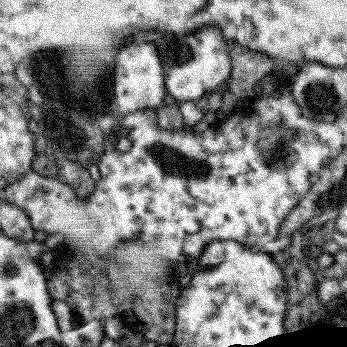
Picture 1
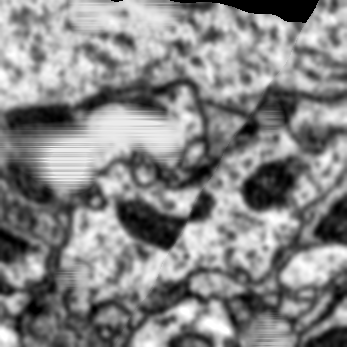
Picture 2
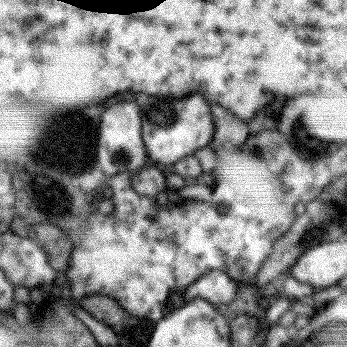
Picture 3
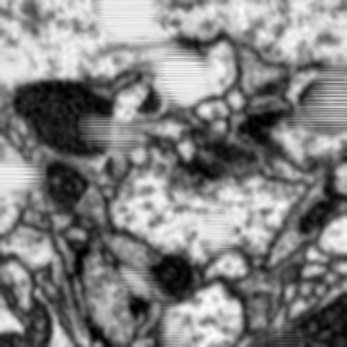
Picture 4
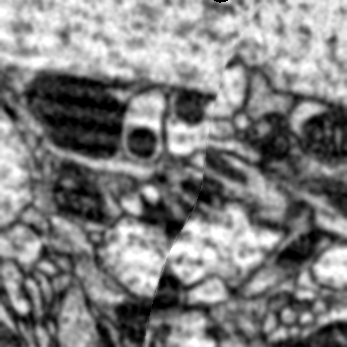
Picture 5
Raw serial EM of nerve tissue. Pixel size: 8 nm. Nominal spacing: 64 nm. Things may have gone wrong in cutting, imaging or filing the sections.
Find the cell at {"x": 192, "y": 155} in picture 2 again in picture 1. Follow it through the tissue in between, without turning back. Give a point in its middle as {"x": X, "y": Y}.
{"x": 211, "y": 103}

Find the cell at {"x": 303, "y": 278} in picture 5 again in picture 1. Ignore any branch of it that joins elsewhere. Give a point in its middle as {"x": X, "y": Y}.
{"x": 346, "y": 242}

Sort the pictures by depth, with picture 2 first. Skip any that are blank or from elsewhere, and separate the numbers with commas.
2, 1, 3, 4, 5

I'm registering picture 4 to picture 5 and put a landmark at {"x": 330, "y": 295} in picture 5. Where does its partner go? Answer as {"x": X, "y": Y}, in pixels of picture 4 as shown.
{"x": 342, "y": 264}

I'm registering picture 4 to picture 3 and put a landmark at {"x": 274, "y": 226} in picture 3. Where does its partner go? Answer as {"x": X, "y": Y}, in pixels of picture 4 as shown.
{"x": 293, "y": 196}

